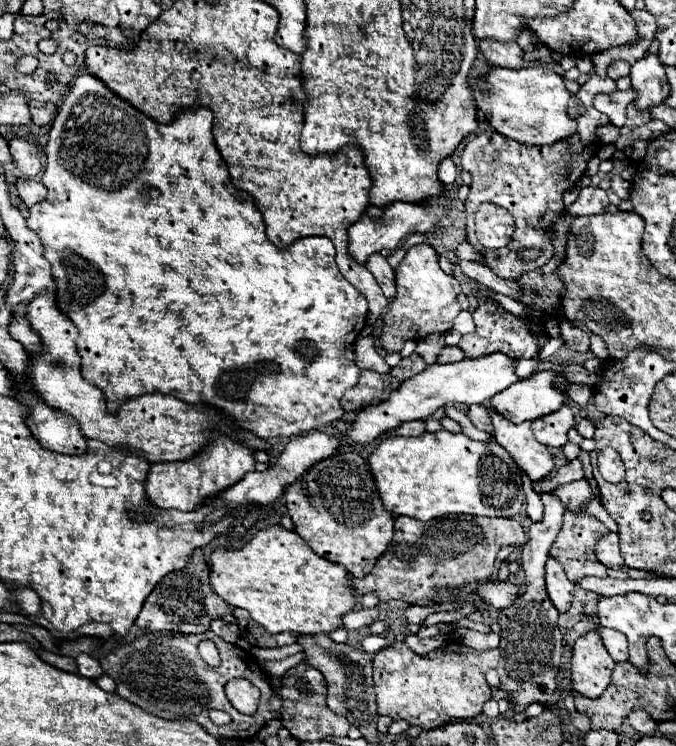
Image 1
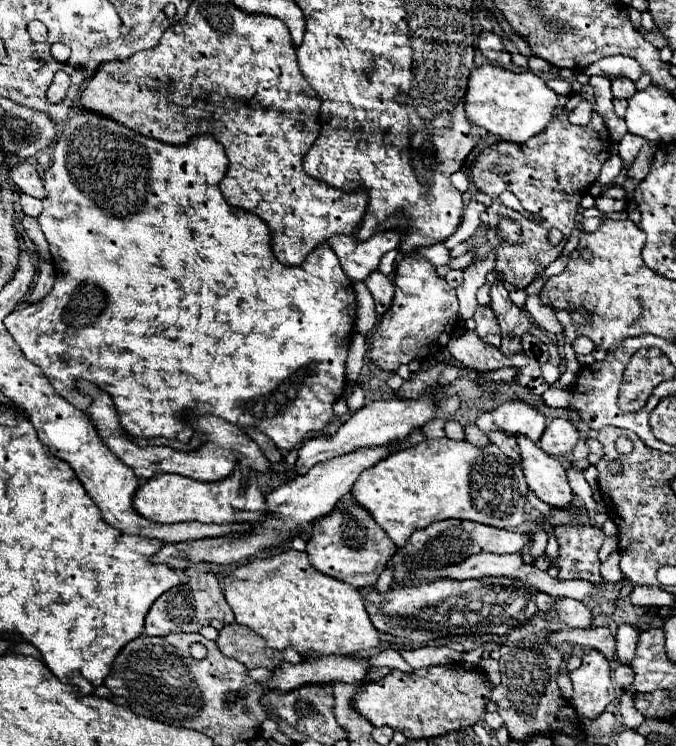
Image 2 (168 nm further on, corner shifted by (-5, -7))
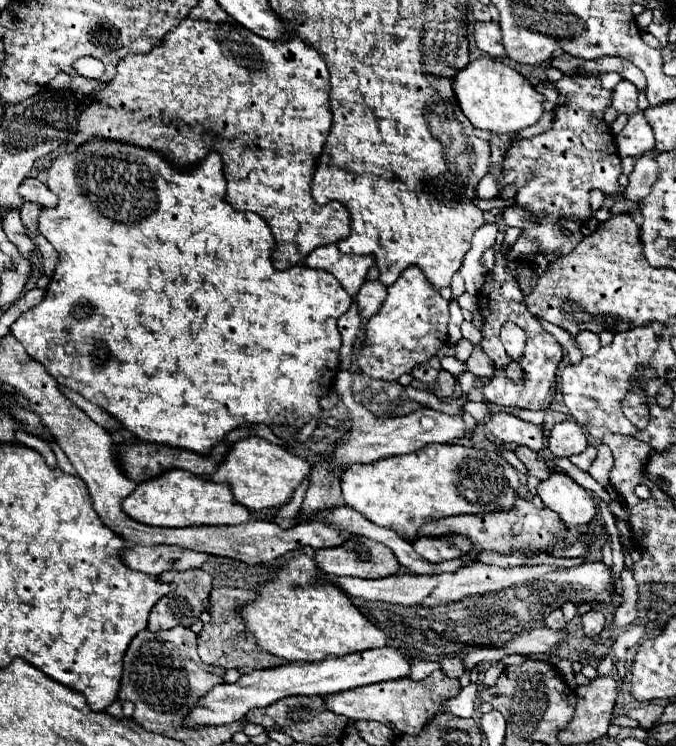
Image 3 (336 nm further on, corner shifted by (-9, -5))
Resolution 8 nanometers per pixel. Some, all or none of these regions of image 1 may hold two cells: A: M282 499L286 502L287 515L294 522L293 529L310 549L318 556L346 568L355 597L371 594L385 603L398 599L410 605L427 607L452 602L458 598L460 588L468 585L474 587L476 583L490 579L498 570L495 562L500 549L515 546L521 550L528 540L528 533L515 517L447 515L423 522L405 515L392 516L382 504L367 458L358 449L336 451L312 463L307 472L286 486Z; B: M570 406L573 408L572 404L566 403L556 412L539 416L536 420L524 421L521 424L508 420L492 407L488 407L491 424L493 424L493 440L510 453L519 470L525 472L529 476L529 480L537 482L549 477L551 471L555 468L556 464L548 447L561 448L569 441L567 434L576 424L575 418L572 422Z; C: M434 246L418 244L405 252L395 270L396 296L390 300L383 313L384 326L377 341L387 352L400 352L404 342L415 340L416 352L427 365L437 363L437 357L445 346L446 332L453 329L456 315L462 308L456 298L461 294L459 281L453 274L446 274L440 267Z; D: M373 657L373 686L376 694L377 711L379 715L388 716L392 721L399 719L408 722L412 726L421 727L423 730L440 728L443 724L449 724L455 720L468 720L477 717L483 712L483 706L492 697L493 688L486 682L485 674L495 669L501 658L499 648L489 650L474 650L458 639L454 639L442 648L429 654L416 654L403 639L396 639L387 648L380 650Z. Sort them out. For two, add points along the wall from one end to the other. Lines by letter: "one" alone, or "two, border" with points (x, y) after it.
A: two, border (395, 517), (392, 539), (377, 558), (370, 571), (359, 578), (352, 574), (349, 575)
B: two, border (531, 421), (530, 426), (533, 435), (547, 447)
C: two, border (444, 333), (430, 333), (416, 340)
D: one

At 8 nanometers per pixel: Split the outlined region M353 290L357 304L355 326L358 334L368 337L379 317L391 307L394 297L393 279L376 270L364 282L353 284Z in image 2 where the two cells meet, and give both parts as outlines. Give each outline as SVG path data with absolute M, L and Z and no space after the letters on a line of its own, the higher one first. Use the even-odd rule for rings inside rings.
M376 270L364 279L368 292L374 299L377 316L381 317L391 307L394 297L393 279Z
M364 282L353 284L353 290L357 304L355 326L358 329L358 334L368 337L379 320L375 311L374 299Z

